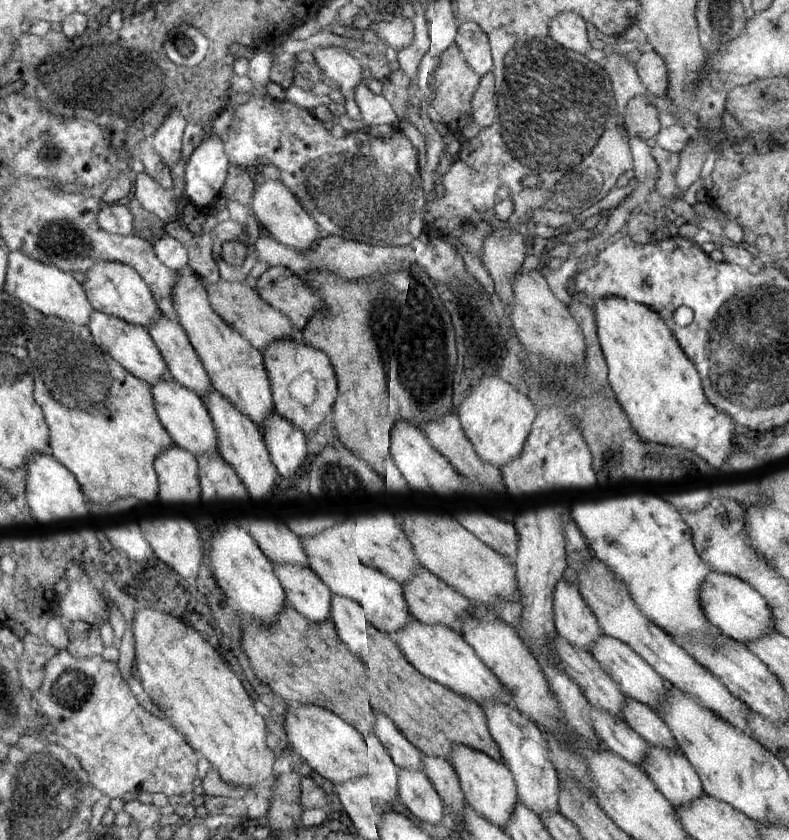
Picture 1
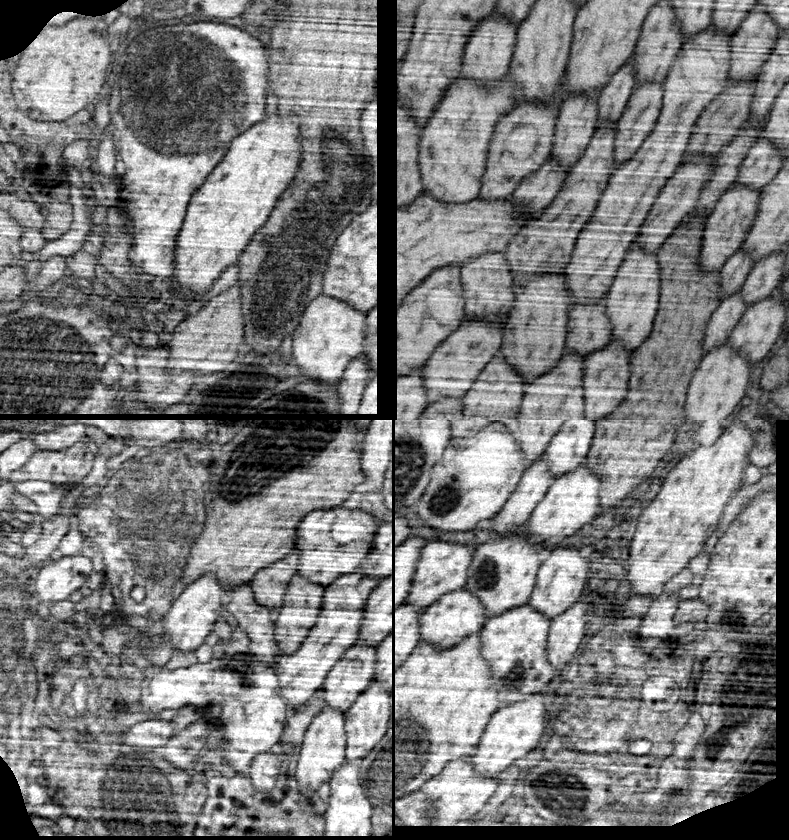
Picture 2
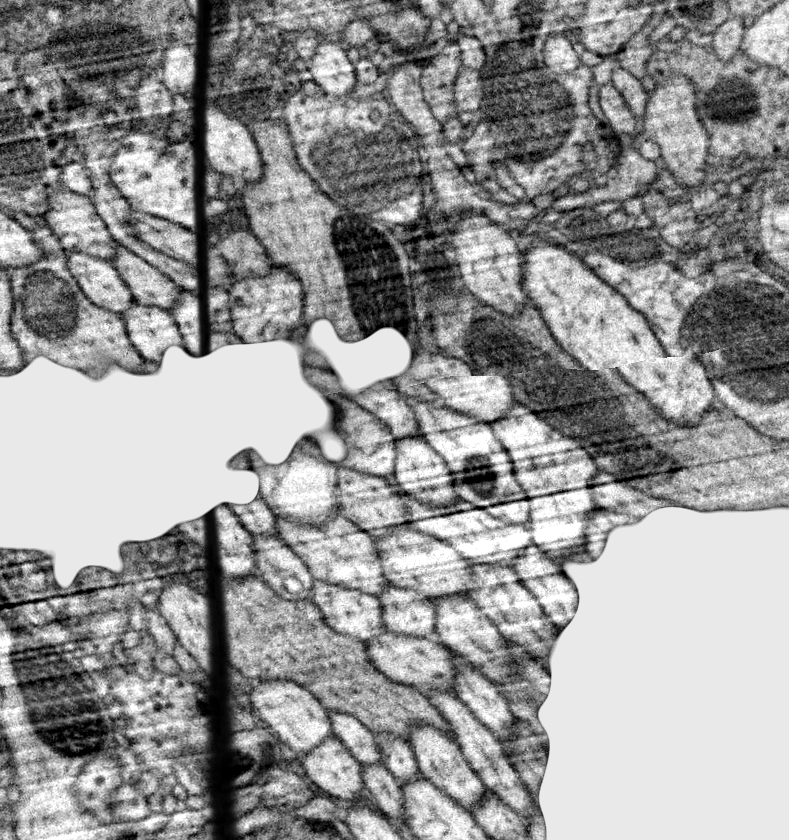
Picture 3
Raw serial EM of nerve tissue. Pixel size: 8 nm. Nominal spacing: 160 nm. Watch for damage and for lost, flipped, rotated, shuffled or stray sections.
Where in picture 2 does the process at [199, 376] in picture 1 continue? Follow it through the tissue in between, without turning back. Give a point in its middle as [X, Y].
[352, 672]

